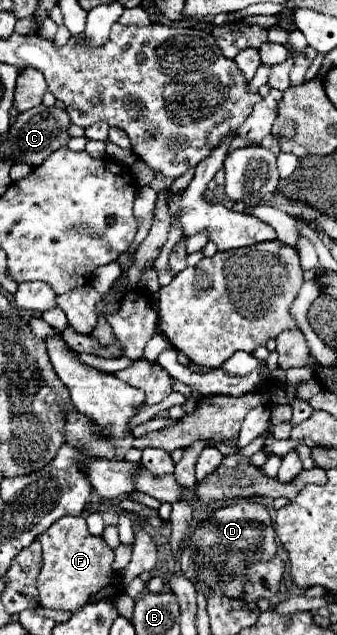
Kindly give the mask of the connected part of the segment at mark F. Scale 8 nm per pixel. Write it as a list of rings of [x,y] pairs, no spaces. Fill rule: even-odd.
[[[80,515],[78,517],[62,517],[62,519],[58,519],[58,523],[54,523],[50,529],[40,533],[36,539],[42,545],[42,569],[40,569],[40,575],[36,581],[36,589],[40,593],[42,607],[76,615],[84,605],[100,601],[100,599],[114,599],[122,591],[120,573],[112,569],[114,551],[106,545],[104,537],[90,535],[84,517],[80,517]]]

